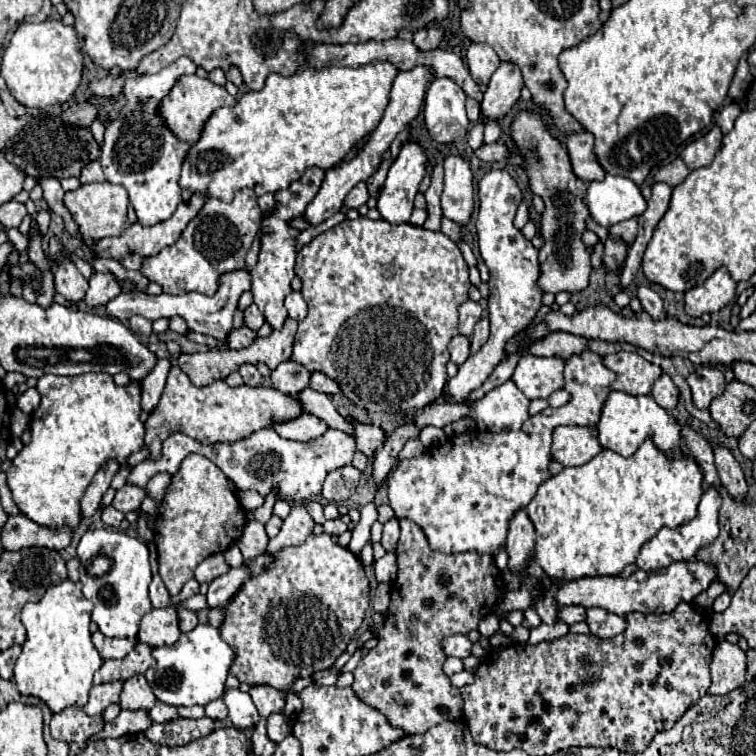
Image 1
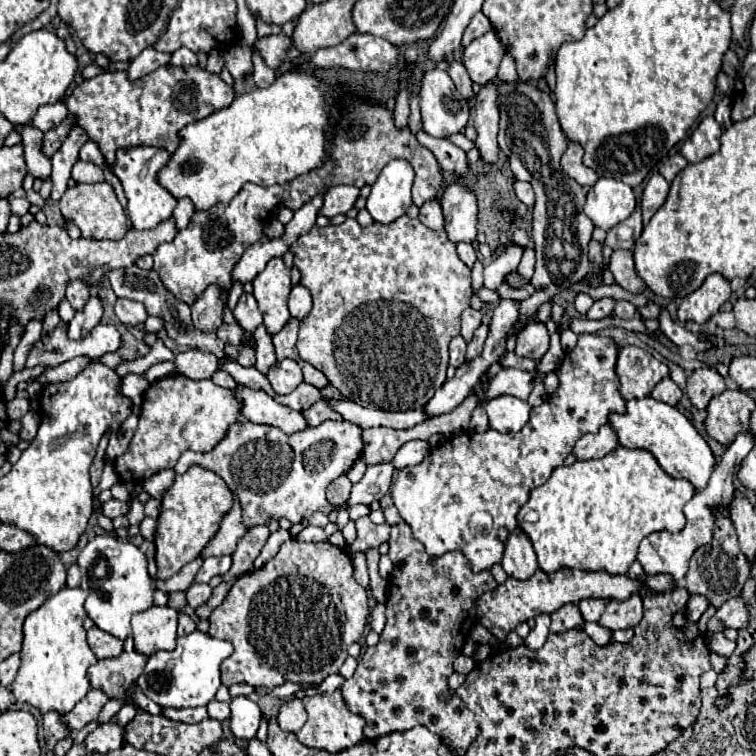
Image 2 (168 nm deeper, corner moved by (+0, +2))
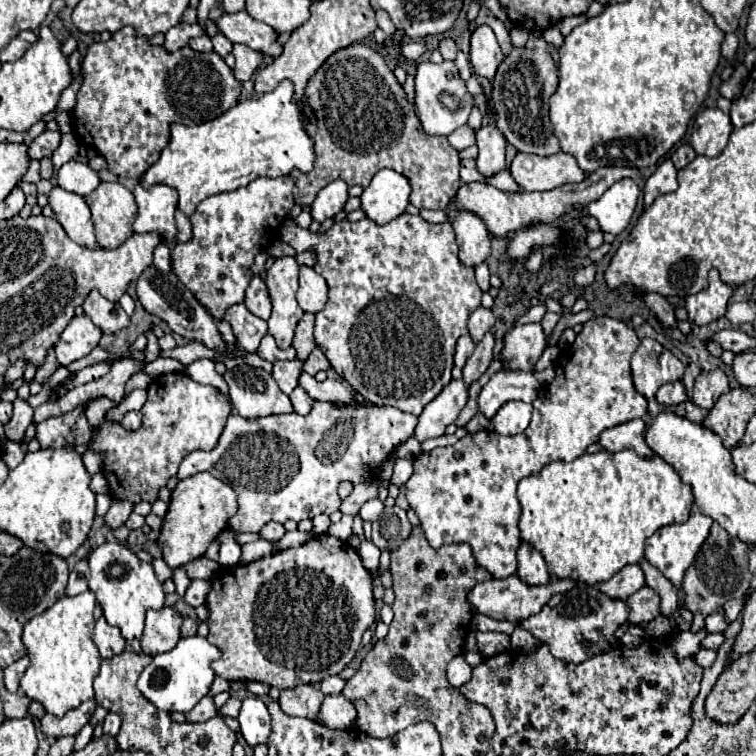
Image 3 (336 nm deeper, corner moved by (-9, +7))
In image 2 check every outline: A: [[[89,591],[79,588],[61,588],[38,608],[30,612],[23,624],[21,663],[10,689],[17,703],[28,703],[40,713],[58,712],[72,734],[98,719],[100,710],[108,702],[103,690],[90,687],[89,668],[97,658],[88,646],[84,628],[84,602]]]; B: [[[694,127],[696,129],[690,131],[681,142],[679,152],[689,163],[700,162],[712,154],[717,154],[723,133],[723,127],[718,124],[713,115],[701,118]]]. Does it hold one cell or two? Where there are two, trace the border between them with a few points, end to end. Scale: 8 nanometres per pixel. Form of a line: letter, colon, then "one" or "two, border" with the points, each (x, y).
A: two, border (91, 688), (76, 703), (63, 715)
B: one

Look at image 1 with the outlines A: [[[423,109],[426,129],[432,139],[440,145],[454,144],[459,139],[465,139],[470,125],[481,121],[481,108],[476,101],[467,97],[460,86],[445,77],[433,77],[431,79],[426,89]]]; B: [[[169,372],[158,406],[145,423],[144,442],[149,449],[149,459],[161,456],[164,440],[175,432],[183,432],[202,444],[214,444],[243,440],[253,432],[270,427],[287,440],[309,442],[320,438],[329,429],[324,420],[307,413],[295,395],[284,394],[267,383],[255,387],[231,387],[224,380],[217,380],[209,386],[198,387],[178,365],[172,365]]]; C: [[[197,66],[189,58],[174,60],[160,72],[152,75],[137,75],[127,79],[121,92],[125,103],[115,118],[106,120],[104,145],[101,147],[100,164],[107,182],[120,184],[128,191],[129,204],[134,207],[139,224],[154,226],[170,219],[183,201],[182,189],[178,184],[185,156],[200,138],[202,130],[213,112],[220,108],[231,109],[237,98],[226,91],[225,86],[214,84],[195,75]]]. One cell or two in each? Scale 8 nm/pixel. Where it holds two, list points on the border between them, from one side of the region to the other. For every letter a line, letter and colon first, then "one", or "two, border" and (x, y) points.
A: two, border (467, 97), (464, 106), (470, 124)
B: two, border (305, 413), (292, 419), (275, 423), (273, 426)
C: two, border (194, 75), (182, 76), (164, 97), (160, 109), (171, 130), (180, 139), (193, 144)

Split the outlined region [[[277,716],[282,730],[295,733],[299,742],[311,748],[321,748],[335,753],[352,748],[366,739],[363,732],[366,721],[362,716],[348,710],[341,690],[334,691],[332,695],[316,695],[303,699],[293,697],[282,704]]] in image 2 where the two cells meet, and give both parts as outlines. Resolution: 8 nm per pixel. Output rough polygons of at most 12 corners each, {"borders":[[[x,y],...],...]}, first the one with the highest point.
{"borders":[[[341,690],[303,698],[302,744],[335,753],[366,739]],[[303,699],[282,704],[277,722],[298,733],[307,719]]]}

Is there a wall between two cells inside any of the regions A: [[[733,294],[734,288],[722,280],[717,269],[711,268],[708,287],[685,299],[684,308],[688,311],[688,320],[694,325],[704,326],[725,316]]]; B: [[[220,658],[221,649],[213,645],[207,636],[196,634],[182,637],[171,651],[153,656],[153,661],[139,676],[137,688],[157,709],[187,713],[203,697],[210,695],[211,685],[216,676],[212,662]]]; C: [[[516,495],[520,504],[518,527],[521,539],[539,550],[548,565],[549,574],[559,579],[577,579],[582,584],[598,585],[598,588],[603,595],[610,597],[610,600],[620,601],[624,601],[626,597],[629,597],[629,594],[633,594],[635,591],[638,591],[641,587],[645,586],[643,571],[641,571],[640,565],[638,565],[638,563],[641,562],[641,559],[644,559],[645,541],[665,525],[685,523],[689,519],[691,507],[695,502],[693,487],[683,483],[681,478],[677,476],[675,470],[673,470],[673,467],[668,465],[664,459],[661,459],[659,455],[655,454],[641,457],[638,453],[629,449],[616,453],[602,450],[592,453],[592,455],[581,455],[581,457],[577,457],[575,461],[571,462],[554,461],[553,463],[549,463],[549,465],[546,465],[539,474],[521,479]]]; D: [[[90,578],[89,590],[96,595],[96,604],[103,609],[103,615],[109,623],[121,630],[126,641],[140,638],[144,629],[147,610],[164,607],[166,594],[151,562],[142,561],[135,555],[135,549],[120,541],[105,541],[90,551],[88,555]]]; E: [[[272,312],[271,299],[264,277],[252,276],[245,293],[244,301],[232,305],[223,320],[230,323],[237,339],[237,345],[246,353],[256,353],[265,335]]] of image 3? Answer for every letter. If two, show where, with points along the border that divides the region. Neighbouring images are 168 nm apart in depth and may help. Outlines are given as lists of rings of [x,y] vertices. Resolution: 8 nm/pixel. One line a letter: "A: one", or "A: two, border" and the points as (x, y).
A: one
B: one
C: two, border (637, 564), (625, 565), (598, 585)
D: one
E: two, border (243, 302), (244, 306), (252, 314), (266, 321)

